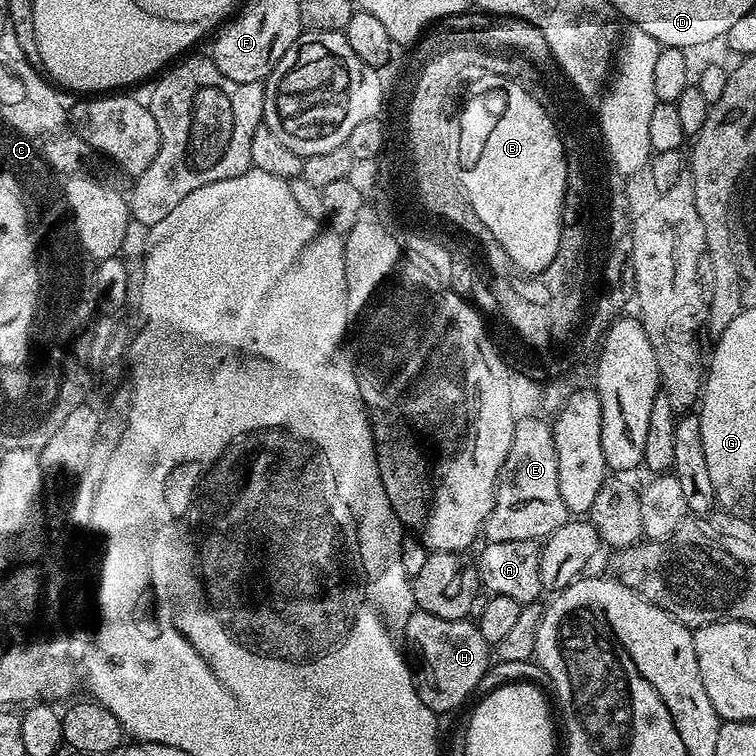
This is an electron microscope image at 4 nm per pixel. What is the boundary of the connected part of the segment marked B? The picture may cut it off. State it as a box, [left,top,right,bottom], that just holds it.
[460,83,567,274]

